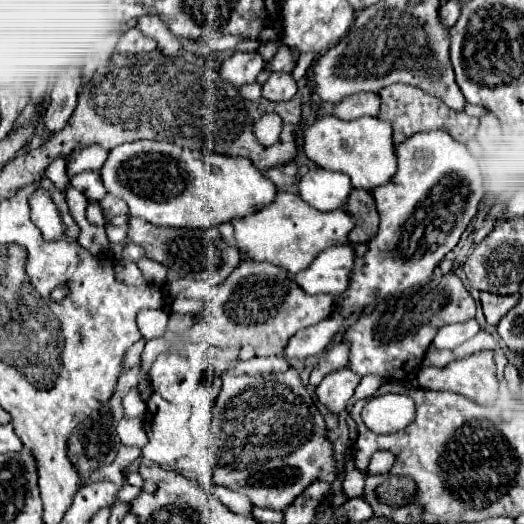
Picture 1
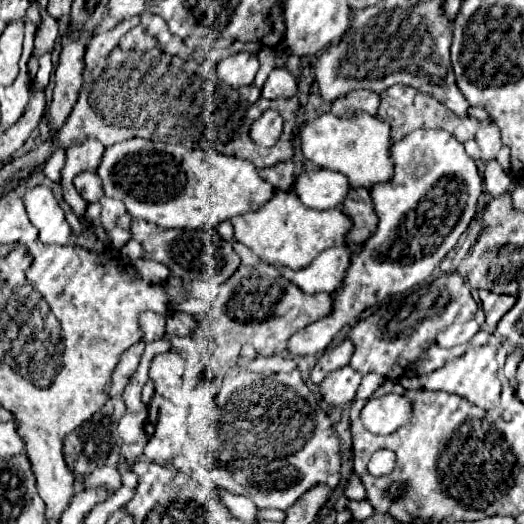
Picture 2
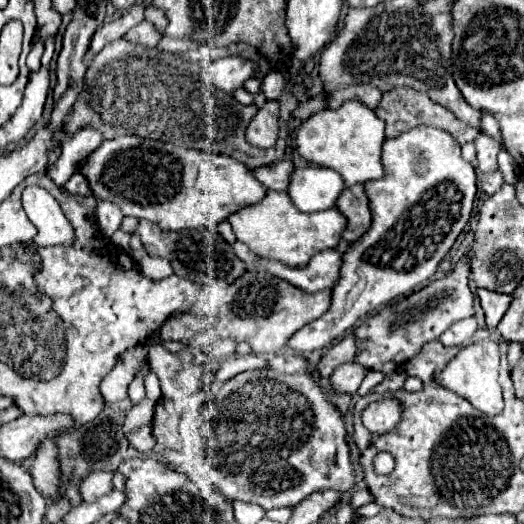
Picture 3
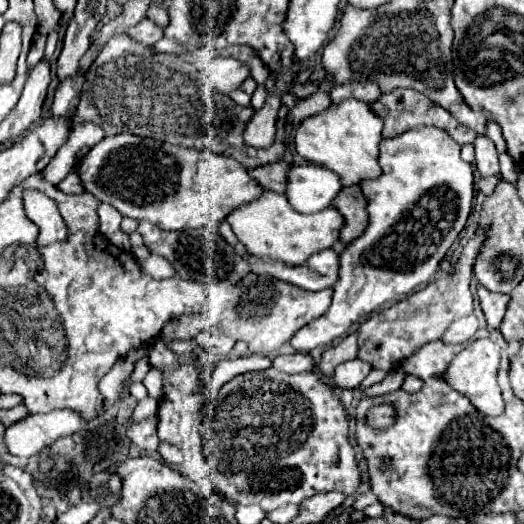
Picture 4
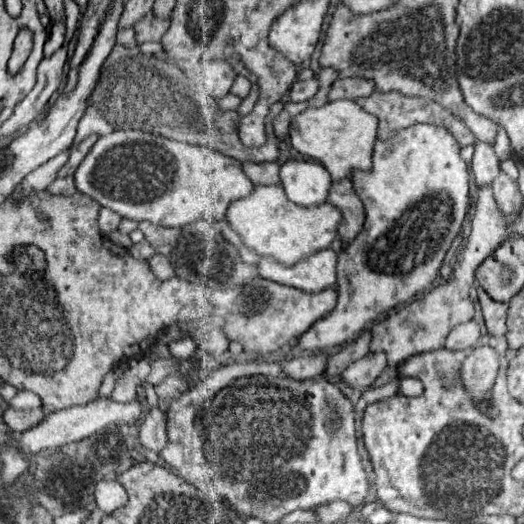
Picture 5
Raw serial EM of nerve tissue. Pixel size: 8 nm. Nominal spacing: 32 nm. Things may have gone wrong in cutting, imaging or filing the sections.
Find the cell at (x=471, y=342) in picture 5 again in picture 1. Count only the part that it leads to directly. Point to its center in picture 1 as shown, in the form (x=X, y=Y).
(x=451, y=336)

